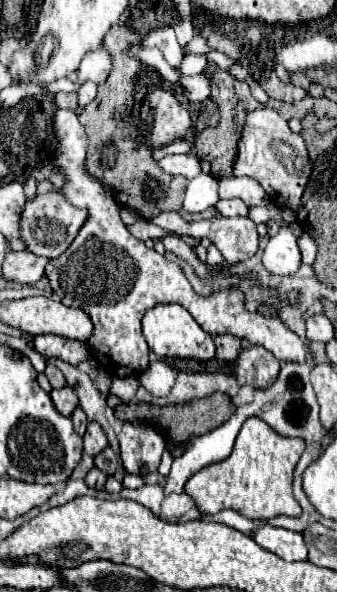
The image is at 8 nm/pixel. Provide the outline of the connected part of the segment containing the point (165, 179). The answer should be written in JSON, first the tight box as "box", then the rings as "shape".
{"box":[79,22,185,220],"shape":[[[121,22],[113,26],[105,34],[105,48],[113,56],[113,72],[107,78],[105,84],[97,88],[97,96],[93,102],[89,102],[79,122],[85,126],[89,136],[89,148],[87,148],[87,170],[109,184],[115,190],[115,200],[143,216],[145,220],[151,220],[159,212],[179,212],[183,208],[183,196],[185,196],[185,178],[183,176],[171,176],[165,174],[157,162],[151,158],[151,148],[137,140],[139,130],[135,122],[131,120],[131,100],[133,100],[133,82],[135,74],[143,68],[143,64],[137,58],[127,56],[129,44],[141,44],[141,34],[133,32],[127,22]]]}

